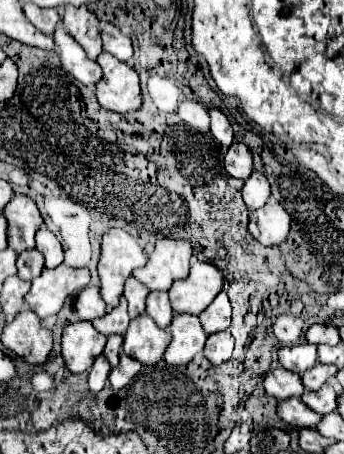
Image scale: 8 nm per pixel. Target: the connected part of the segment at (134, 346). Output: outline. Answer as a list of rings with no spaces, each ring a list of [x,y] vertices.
[[[136,317],[130,321],[124,333],[124,353],[138,359],[144,365],[156,365],[170,343],[170,333],[160,329],[152,317]]]

